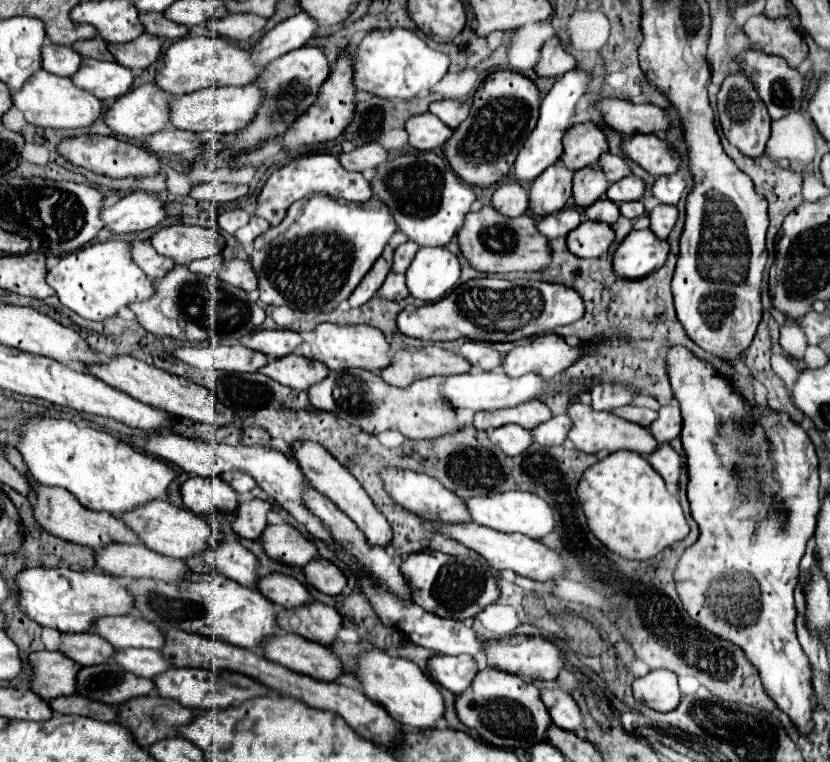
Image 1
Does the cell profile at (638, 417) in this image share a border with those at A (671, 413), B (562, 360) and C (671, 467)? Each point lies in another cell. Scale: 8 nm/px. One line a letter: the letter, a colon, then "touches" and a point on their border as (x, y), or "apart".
A: touches (654, 419)
B: apart
C: apart

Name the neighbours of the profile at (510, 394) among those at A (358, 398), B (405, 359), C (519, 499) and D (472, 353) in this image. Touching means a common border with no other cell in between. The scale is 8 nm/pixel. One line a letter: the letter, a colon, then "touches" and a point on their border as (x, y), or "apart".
A: touches (443, 396)
B: touches (459, 373)
C: apart
D: touches (485, 369)

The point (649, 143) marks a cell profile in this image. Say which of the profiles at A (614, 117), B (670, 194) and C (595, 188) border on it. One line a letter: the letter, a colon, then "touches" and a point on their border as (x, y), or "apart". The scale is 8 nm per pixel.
A: touches (644, 133)
B: touches (666, 175)
C: apart

